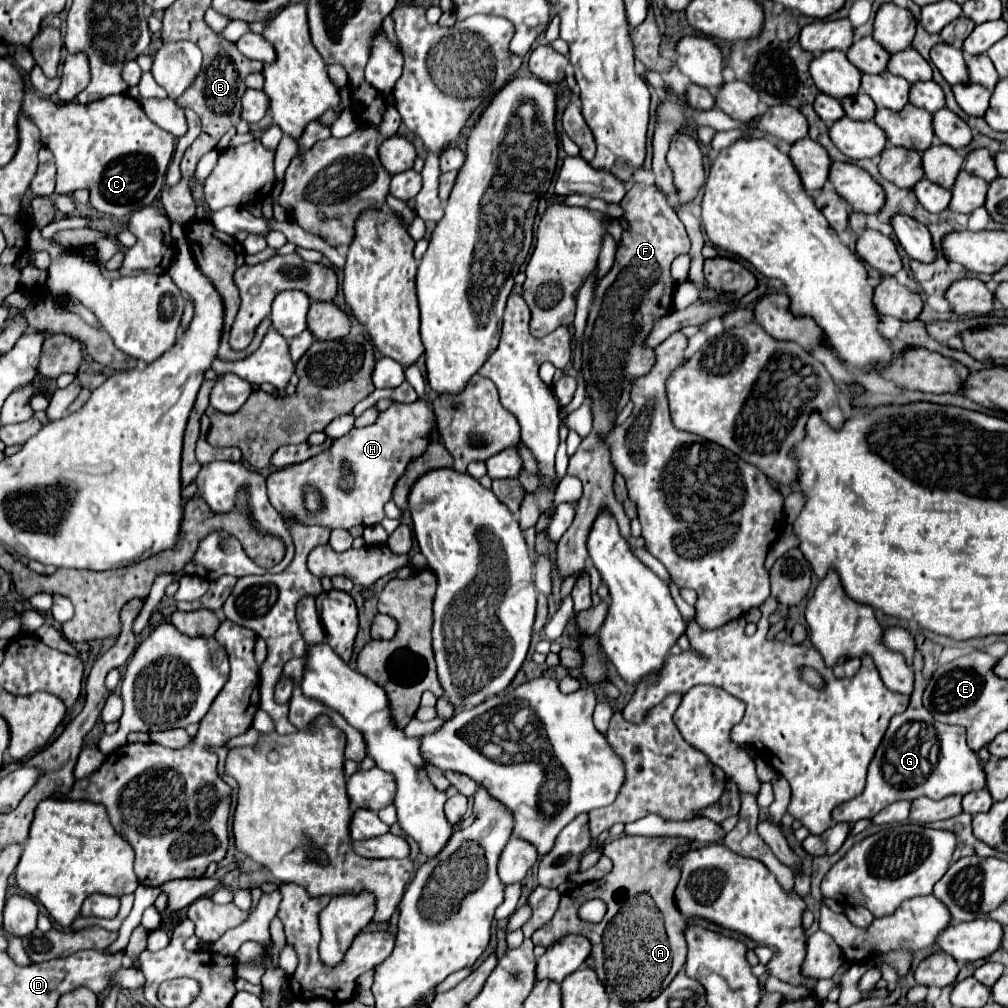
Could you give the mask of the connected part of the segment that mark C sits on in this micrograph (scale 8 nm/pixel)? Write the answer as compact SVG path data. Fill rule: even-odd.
M27 91L23 97L23 111L33 119L33 123L41 131L41 141L47 149L51 149L57 165L57 195L71 195L77 189L89 189L89 203L95 211L125 217L137 209L143 209L153 203L153 199L161 193L165 185L167 165L173 157L175 137L171 133L159 129L141 109L141 105L129 95L109 95L99 101L81 105L77 101L57 103L47 97L37 95L35 91Z

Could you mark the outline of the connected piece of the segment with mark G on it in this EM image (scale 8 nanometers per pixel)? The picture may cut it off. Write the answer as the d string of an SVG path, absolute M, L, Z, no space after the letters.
M921 691L911 697L907 711L895 715L889 729L869 765L867 785L863 793L833 809L833 821L855 823L865 817L875 817L887 805L901 799L917 799L921 795L931 799L943 799L947 795L965 795L985 787L983 765L973 749L965 741L965 729L961 725L943 725L927 713L921 705Z

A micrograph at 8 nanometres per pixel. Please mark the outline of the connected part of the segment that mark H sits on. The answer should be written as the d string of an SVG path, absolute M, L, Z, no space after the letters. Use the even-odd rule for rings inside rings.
M417 399L415 403L391 403L389 409L381 411L377 421L373 425L367 425L363 429L351 429L347 435L335 439L331 443L329 449L325 449L323 453L303 461L303 463L295 463L283 469L273 471L267 477L267 493L269 493L269 501L271 505L279 511L279 513L295 513L299 517L299 521L307 523L307 525L323 525L323 527L331 527L331 529L351 529L355 525L377 525L383 521L385 517L385 503L391 499L393 487L395 483L405 475L405 469L409 465L409 461L415 457L421 457L427 451L429 445L429 433L435 427L435 413L431 409L431 405L423 399ZM305 487L313 487L317 493L323 495L325 507L317 513L309 513L305 509Z

